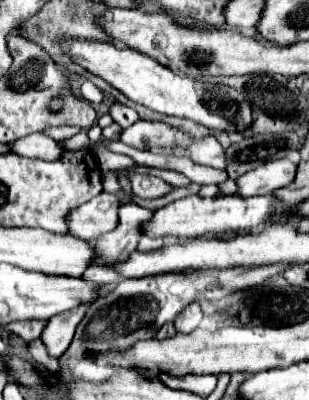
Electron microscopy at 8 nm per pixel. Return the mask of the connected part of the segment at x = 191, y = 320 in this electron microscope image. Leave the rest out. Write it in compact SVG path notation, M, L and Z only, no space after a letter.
M194 302L190 306L186 306L174 320L174 326L176 326L176 332L192 332L198 322L202 320L202 310L200 306Z

